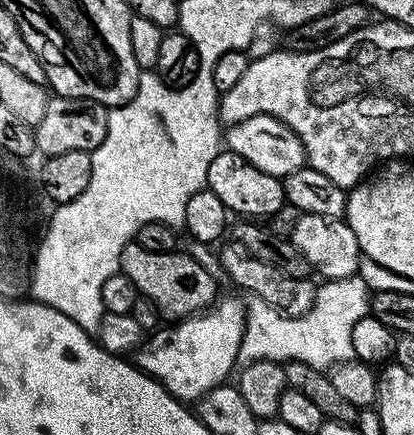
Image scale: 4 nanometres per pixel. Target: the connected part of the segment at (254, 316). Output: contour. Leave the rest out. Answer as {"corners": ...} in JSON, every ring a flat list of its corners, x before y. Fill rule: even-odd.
{"corners":[[354,275,350,278,327,279,321,284,315,289,313,308,303,317,283,315,254,295,245,299,245,332,241,338,240,352,237,353,241,367,268,359,283,364,289,361,302,362,317,370,327,371,342,362,355,359,353,330,363,317,369,315,372,297,369,283]]}

